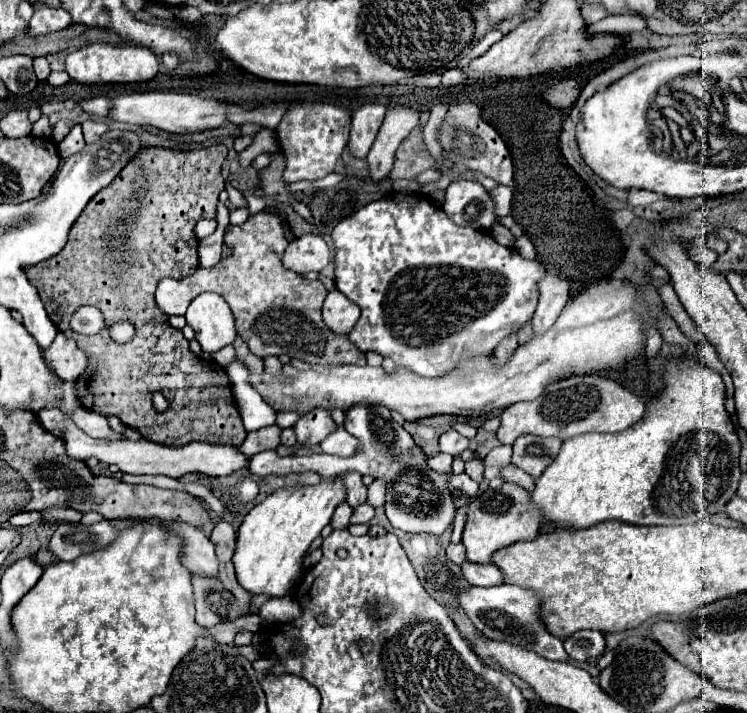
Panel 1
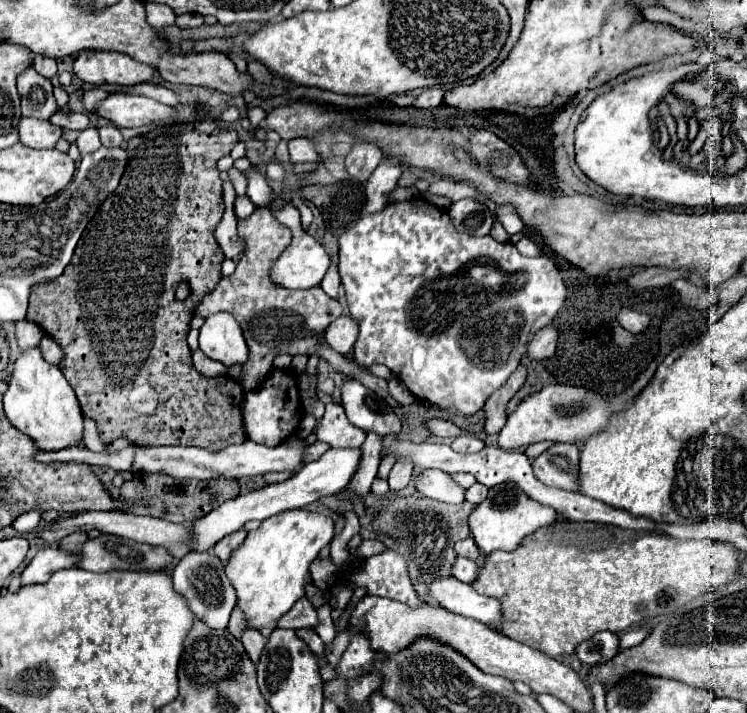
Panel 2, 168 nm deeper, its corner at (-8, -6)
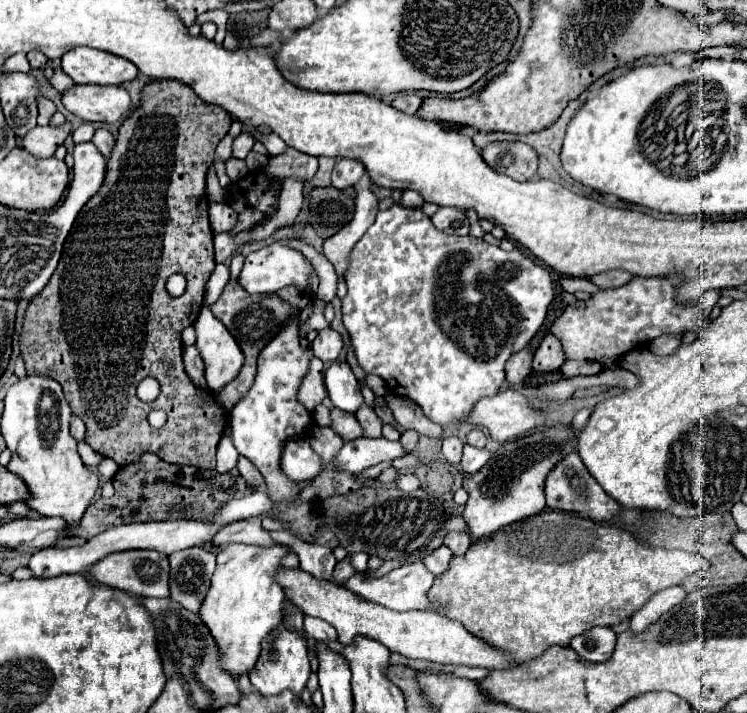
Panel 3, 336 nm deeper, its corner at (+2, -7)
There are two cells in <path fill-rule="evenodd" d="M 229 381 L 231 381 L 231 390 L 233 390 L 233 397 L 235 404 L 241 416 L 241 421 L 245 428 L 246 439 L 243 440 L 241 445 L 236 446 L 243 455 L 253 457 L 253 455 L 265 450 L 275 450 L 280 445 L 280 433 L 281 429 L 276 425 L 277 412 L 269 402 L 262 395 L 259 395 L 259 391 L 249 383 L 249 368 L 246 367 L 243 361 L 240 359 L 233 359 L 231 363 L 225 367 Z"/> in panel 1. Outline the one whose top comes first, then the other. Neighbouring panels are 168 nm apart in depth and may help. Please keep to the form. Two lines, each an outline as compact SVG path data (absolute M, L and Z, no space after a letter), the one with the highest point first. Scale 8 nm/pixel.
M233 359L225 367L235 404L241 416L245 432L253 433L269 425L276 424L277 412L259 391L249 383L249 368L240 359Z
M275 424L261 428L259 431L248 433L243 443L236 446L236 449L248 459L261 451L275 450L280 445L281 431L280 427Z

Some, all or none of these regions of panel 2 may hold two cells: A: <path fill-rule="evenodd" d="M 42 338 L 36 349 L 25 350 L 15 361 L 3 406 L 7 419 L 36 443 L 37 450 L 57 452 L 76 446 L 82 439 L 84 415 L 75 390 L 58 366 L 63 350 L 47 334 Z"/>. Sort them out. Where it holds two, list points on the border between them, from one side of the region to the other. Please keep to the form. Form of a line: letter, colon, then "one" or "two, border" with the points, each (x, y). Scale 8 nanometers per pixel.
A: two, border (36, 348), (49, 363), (57, 366)

